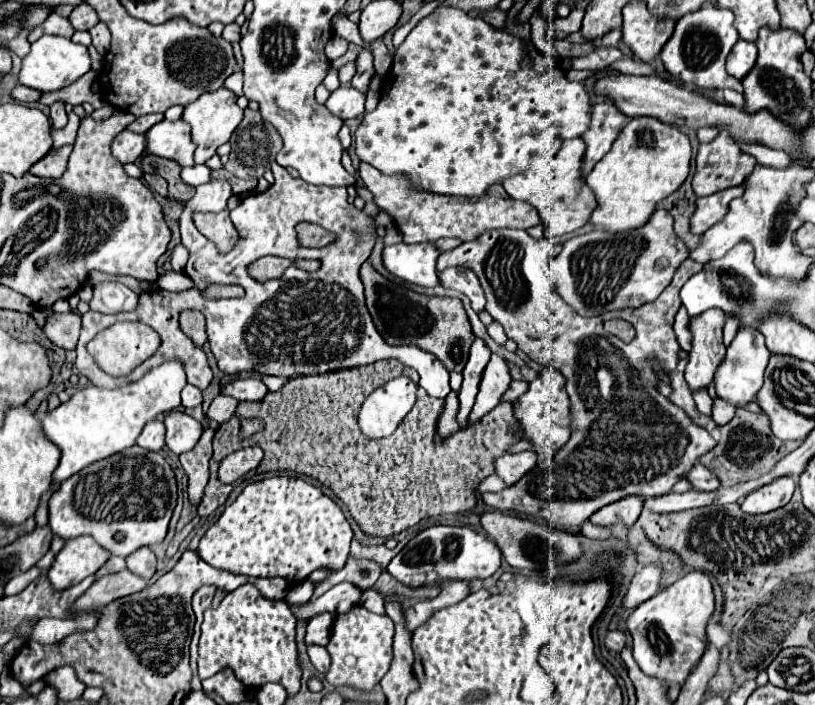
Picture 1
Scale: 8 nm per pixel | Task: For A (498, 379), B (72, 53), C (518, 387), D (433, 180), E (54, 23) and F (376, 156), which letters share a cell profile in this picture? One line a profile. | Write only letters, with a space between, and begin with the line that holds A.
A
B
C
D F
E

